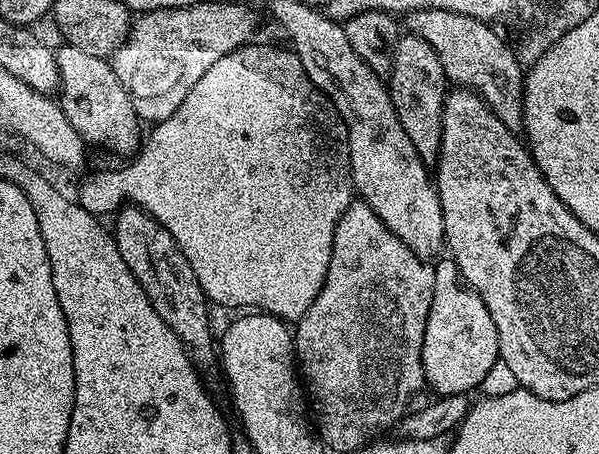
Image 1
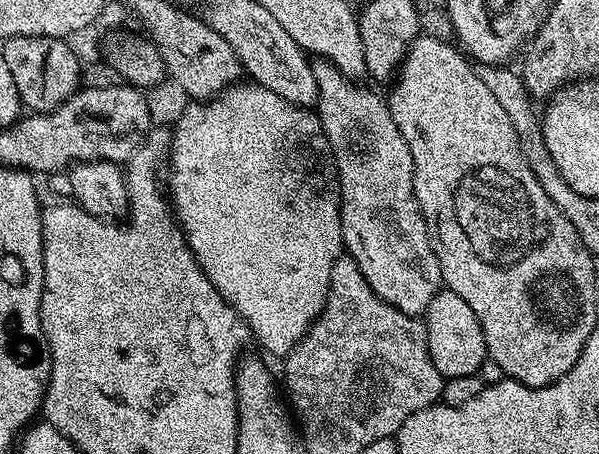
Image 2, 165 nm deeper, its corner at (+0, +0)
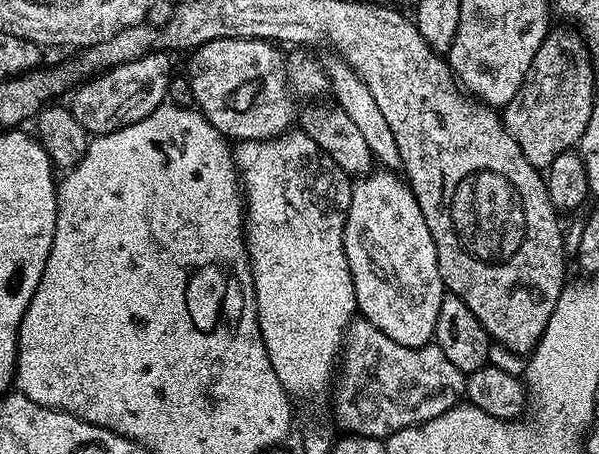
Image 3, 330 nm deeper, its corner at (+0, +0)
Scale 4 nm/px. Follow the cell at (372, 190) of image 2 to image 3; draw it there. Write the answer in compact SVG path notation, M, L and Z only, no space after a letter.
M372 170L353 183L348 217L344 223L344 253L354 282L359 315L382 330L386 338L394 338L398 346L420 348L423 344L433 343L438 310L446 289L438 270L438 256L430 226L426 226L426 218L422 218L422 210L412 189L395 171Z

